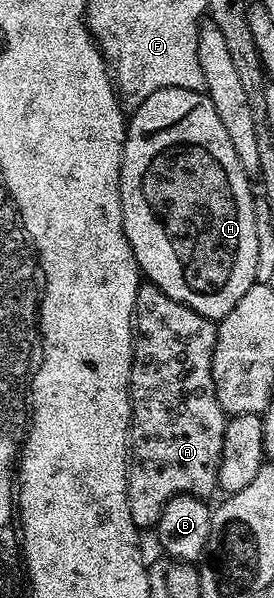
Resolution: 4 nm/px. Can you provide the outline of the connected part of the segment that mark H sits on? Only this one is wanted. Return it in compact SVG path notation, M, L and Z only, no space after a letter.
M168 87L160 91L152 91L148 99L140 103L140 107L129 114L126 127L126 142L122 152L122 166L120 167L120 203L122 204L122 222L128 243L134 252L134 258L138 264L141 276L149 284L154 285L164 295L192 307L200 315L215 323L222 320L244 299L244 291L248 291L257 282L257 221L254 214L256 193L250 190L252 180L245 174L241 166L240 158L228 139L227 130L223 126L216 110L212 105L212 99L205 92L196 89L181 89L180 87Z

